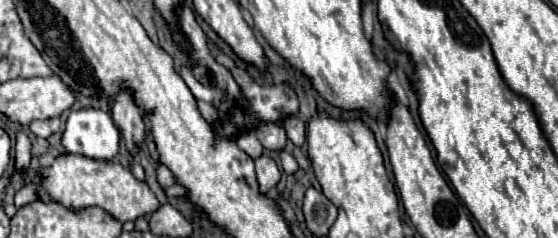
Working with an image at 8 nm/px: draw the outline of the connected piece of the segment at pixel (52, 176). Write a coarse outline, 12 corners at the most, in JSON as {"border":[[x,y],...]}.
{"border":[[75,154],[41,168],[39,188],[69,210],[119,222],[159,208],[129,168]]}

